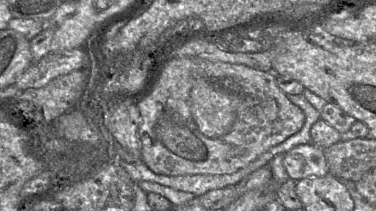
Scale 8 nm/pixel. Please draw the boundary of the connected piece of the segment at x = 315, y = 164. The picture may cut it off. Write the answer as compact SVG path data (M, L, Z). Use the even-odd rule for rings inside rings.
M312 143L292 148L285 154L283 164L290 179L294 181L329 174L324 149Z

